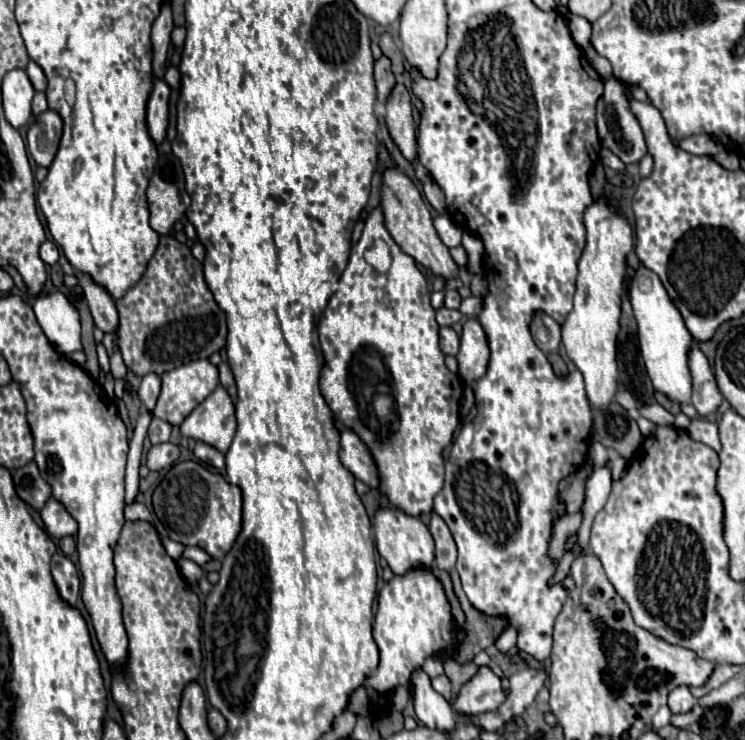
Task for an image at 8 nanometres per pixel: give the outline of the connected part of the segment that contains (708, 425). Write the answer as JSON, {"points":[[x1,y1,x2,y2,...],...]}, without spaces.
{"points":[[695,418,691,422,691,426,687,428,687,434,695,440,695,442,703,442,709,448,713,448,715,452,721,452,721,442,719,442,719,434,717,434,717,424,705,420,705,418]]}

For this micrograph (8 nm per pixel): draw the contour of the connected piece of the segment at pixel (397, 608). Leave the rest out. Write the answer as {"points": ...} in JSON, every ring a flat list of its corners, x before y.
{"points":[[411,570,405,576,393,576,377,596,373,638,379,646,379,666,365,676,365,684,379,696,391,696,397,686,409,682,411,674,423,666,425,658,447,648,453,636,451,622,445,590,431,570]]}

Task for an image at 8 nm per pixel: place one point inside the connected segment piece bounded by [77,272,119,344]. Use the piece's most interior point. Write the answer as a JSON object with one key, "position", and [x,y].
{"position":[102,306]}

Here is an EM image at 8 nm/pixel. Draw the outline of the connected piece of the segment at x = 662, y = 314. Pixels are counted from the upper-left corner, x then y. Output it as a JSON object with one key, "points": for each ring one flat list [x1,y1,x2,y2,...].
{"points":[[641,266,637,270,631,282,629,296,633,304,633,314,637,320,639,348,655,390,665,394,669,400,677,404,689,404,691,388,693,388,691,372,689,372,689,350,695,342,691,332,685,328,685,322,681,320,681,314,677,312,675,304,669,300,669,294,665,292,659,276,649,268]]}

